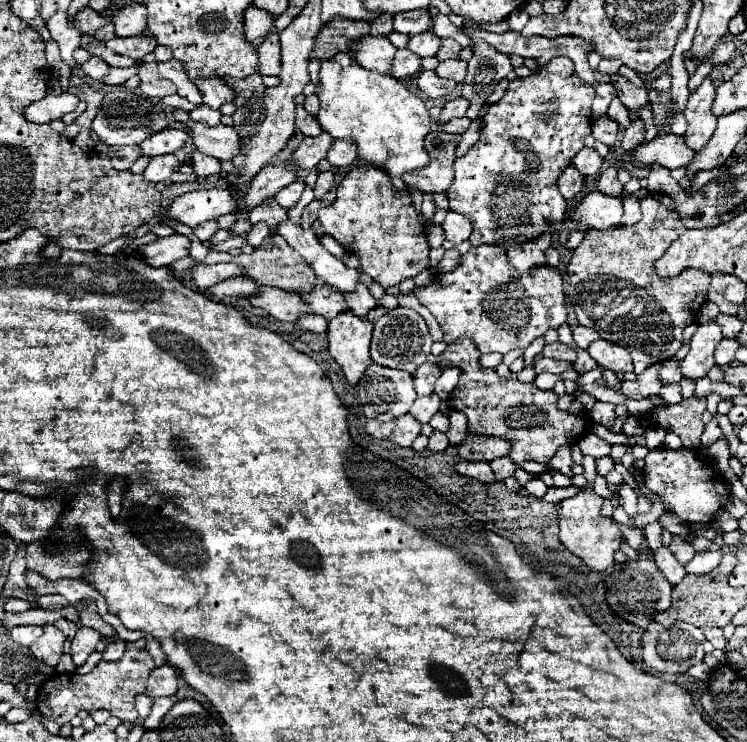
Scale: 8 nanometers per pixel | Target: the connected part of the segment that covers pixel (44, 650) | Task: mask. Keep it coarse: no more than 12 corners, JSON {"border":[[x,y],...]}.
{"border":[[52,623],[42,625],[42,647],[30,647],[32,655],[56,667],[64,635]]}

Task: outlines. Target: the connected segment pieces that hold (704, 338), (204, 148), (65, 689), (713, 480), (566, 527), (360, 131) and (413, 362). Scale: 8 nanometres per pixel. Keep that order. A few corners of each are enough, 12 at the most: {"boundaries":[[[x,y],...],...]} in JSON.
{"boundaries":[[[716,321],[698,325],[682,373],[700,379],[714,365],[722,339]],[[188,113],[174,119],[192,129],[194,145],[204,155],[232,161],[242,149],[234,127],[192,123]],[[146,641],[88,675],[52,673],[36,709],[64,725],[108,709],[134,723],[154,661]],[[652,449],[644,482],[684,523],[710,523],[730,495],[694,451]],[[584,457],[586,487],[556,503],[558,539],[598,573],[612,571],[624,543],[600,515],[596,461]],[[340,53],[320,127],[390,177],[430,163],[432,121],[398,79]],[[396,307],[374,323],[378,365],[414,373],[432,337],[414,309]]]}

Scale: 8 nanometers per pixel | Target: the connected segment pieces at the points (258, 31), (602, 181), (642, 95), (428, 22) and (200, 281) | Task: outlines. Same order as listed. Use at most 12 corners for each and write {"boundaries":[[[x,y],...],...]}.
{"boundaries":[[[260,7],[244,11],[246,39],[270,33],[274,17]],[[616,167],[598,175],[598,191],[606,195],[622,195],[622,183]],[[612,75],[610,81],[628,111],[650,105],[648,91]],[[428,9],[394,15],[394,31],[412,37],[432,27]],[[198,263],[192,279],[200,291],[208,291],[224,279],[242,277],[238,265]]]}

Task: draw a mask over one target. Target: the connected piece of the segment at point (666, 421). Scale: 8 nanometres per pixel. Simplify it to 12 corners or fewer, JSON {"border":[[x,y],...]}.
{"border":[[650,395],[648,427],[676,433],[686,449],[700,445],[706,397],[676,405]]}

